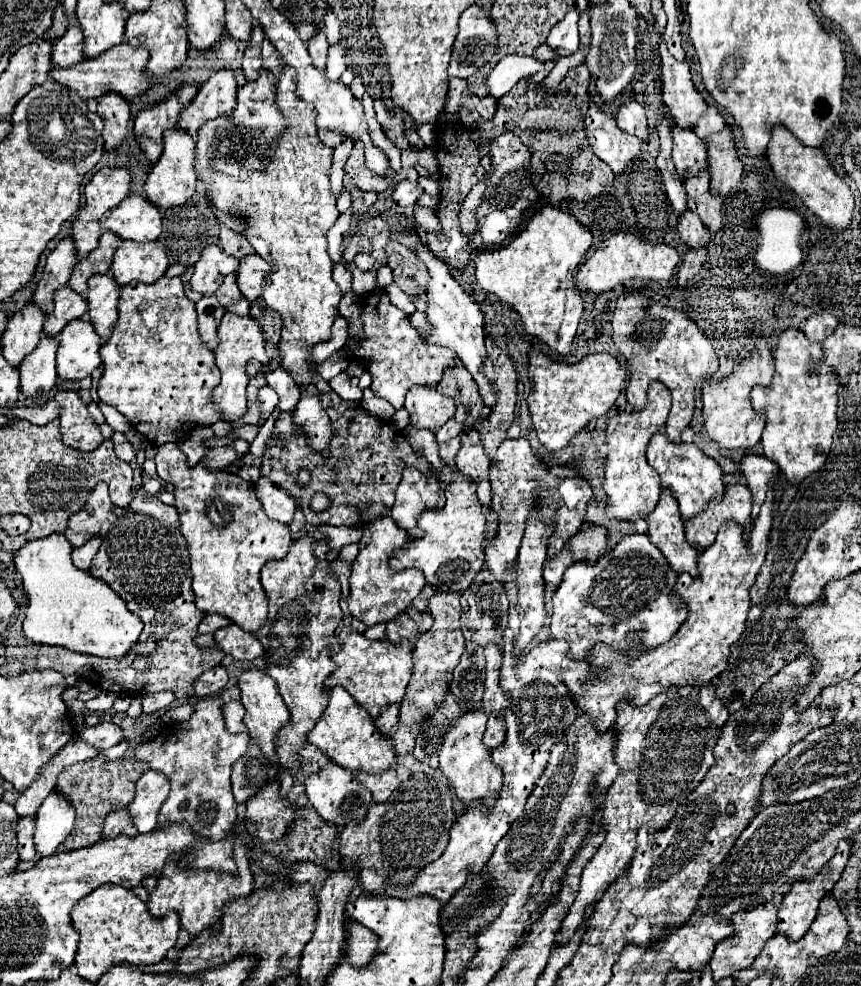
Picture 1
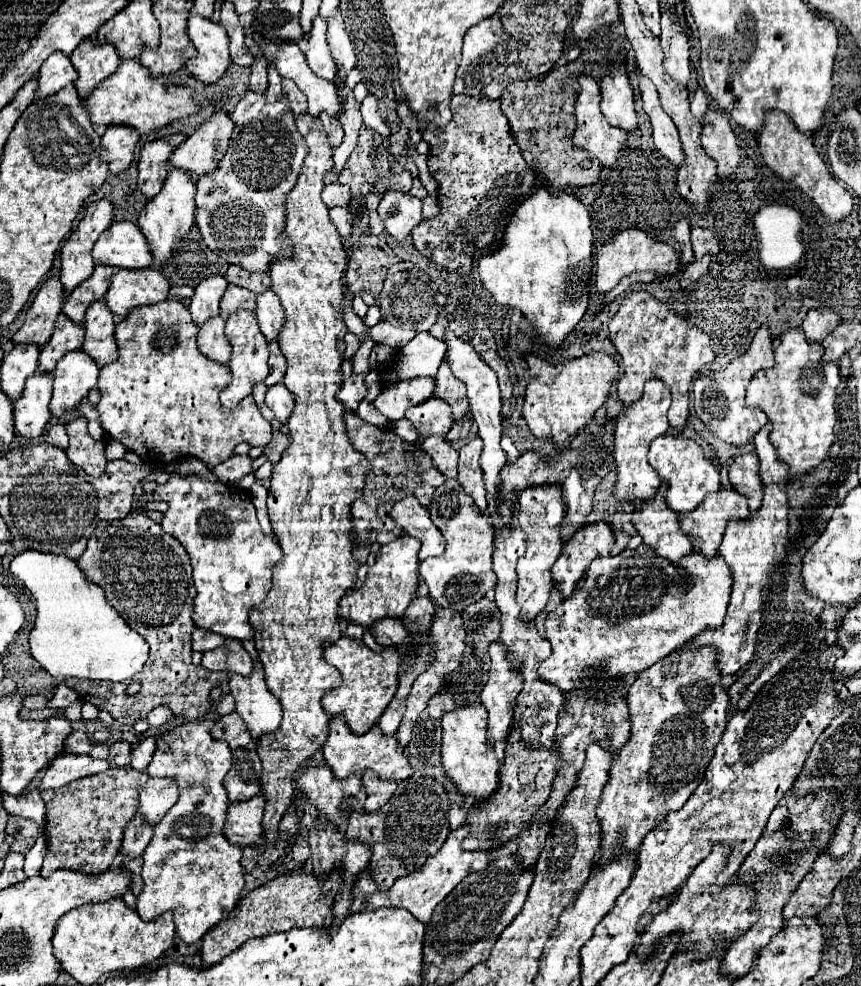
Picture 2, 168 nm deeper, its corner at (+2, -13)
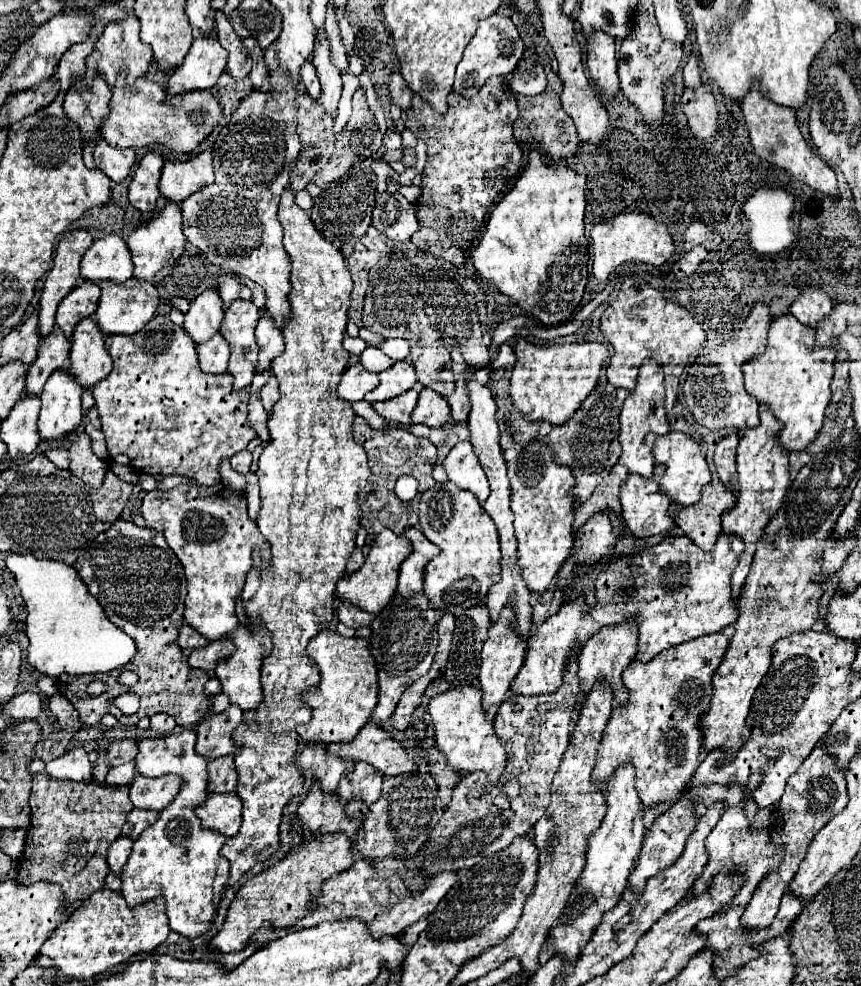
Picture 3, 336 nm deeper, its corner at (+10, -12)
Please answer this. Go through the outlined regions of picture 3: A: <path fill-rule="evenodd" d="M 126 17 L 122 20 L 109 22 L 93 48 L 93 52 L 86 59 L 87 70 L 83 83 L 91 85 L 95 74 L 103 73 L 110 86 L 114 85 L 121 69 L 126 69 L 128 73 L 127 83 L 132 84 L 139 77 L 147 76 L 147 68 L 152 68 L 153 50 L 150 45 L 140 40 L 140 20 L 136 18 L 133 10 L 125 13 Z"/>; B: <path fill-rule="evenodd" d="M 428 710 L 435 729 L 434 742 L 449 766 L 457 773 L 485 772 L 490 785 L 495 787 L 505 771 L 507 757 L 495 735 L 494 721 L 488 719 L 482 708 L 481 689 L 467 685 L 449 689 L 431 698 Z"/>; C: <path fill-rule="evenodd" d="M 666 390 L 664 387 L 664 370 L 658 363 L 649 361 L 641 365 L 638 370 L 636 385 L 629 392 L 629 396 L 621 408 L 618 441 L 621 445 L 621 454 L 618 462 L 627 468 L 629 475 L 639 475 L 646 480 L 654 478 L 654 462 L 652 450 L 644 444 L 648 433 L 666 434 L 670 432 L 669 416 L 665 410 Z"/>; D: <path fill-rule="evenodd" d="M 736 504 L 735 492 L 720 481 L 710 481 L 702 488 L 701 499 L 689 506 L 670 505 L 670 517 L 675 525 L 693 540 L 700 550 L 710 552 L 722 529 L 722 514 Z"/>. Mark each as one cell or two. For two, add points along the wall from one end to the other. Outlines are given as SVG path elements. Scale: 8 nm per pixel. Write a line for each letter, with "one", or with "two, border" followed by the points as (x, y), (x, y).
A: one
B: one
C: one
D: one

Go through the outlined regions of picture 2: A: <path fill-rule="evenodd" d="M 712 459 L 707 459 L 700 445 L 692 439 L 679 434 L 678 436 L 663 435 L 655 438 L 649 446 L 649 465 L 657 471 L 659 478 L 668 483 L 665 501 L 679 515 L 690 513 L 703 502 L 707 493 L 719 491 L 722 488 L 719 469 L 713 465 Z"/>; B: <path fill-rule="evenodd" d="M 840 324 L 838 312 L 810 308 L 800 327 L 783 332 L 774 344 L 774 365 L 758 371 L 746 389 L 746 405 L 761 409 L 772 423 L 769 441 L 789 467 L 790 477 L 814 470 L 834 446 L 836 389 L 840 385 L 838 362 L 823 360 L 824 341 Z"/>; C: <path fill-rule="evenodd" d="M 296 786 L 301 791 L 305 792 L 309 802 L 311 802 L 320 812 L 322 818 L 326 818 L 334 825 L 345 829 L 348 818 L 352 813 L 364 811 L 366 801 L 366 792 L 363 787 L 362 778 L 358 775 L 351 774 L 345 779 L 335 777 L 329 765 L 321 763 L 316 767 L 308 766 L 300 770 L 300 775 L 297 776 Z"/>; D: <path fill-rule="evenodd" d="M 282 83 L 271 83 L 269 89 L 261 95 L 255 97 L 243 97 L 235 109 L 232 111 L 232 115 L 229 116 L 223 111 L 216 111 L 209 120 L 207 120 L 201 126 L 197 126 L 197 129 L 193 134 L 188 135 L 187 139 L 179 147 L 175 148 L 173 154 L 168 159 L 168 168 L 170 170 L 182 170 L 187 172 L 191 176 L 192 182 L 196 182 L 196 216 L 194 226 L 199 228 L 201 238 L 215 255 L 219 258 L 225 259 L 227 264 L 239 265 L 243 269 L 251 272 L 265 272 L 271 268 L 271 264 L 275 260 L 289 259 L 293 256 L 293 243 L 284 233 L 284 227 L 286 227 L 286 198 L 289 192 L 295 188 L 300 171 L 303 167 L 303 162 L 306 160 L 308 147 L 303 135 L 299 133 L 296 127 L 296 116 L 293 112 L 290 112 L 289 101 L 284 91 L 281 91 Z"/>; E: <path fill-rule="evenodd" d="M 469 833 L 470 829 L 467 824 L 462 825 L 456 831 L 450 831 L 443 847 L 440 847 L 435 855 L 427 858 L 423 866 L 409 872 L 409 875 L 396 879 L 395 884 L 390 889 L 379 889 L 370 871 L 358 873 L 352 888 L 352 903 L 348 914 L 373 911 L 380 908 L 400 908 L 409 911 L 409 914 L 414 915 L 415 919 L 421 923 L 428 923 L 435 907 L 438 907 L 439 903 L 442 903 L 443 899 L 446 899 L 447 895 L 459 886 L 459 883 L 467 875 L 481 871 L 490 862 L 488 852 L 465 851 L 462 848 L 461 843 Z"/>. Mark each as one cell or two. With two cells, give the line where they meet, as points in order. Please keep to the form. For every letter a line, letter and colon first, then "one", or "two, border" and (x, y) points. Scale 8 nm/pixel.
A: one
B: two, border (800, 325), (803, 334), (809, 341), (821, 343)
C: one
D: two, border (230, 116), (233, 127), (228, 138), (226, 151), (214, 172), (202, 176), (196, 182)
E: one

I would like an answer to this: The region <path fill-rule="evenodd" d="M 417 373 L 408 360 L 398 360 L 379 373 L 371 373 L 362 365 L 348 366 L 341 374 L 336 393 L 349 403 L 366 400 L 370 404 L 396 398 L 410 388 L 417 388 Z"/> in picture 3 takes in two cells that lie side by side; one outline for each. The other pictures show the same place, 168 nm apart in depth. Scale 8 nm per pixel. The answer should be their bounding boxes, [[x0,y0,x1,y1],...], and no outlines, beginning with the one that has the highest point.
[[365,360,417,404],[336,365,378,403]]

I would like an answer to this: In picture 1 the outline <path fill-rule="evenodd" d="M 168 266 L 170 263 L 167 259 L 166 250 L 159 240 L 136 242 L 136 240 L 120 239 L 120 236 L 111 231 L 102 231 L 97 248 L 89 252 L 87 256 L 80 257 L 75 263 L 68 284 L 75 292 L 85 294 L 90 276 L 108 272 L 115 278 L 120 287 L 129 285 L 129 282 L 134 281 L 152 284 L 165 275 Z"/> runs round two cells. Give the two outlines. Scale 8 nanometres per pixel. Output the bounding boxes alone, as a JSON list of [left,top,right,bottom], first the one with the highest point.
[[68,231,120,294],[109,239,168,287]]

